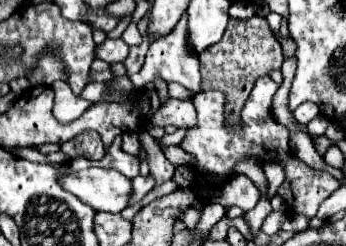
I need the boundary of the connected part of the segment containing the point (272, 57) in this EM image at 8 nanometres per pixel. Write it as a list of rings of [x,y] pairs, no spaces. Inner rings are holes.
[[[253,16],[249,20],[231,20],[223,42],[211,46],[201,54],[201,76],[203,76],[203,90],[221,90],[227,98],[227,124],[235,130],[239,128],[239,110],[243,108],[249,92],[253,90],[255,82],[261,76],[267,76],[271,70],[279,70],[283,64],[283,54],[277,38],[269,30],[265,18]]]

